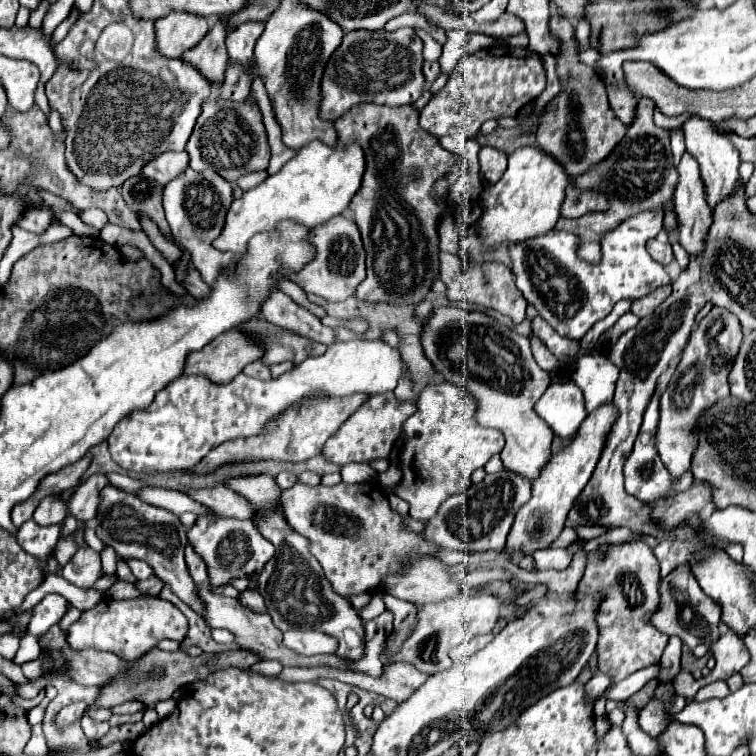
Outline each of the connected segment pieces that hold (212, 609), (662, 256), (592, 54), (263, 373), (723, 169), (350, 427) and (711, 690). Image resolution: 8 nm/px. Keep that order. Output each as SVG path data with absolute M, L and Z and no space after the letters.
M202 584L198 588L198 596L204 602L202 618L206 620L206 624L210 628L230 630L234 634L234 642L240 648L250 648L250 650L258 652L262 658L266 658L266 660L278 660L282 666L332 666L332 668L346 670L348 660L342 660L338 656L300 656L300 654L288 650L282 644L282 632L272 624L272 618L268 614L256 614L250 608L246 608L244 604L240 604L240 600L226 598L226 596L220 596L220 594L210 594L208 584Z
M662 230L656 238L652 238L652 240L648 242L648 252L650 252L650 256L652 256L654 260L658 260L658 262L664 264L664 266L668 266L668 264L672 262L672 246L670 246L670 242L668 242L666 230Z
M578 44L577 48L579 52L580 61L594 68L596 60L598 60L598 58L602 56L600 52L598 52L596 49L594 49L591 46L582 47L580 44Z
M252 362L252 364L248 364L242 372L244 372L246 376L254 376L254 378L258 378L258 380L270 380L270 378L272 378L272 376L270 376L270 370L266 368L264 362Z
M690 116L686 120L684 136L686 136L686 152L690 152L690 156L694 156L700 166L700 174L706 190L706 202L714 210L718 202L726 200L726 196L732 196L734 190L738 188L738 166L740 166L738 150L724 134L718 134L712 122L702 120L698 116Z
M384 392L384 394L372 394L366 404L362 404L340 428L334 436L330 436L330 440L326 442L326 446L322 448L322 456L336 464L336 466L344 466L348 462L364 462L370 464L372 460L378 458L388 458L390 450L394 446L394 442L400 438L402 434L402 426L406 422L406 418L410 418L410 414L414 414L416 410L416 402L400 402L394 392Z
M724 680L716 681L702 687L694 697L695 701L704 701L710 698L725 698L730 694L728 685Z

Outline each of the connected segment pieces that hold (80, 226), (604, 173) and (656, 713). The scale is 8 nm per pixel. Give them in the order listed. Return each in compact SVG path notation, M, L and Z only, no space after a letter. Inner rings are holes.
M70 210L54 212L54 216L58 218L58 222L62 222L62 224L70 226L70 228L74 230L74 234L80 234L80 236L98 236L98 234L100 234L98 230L94 230L94 228L86 226L86 224L78 218L78 214L74 214L74 212L70 212Z
M640 98L636 108L636 120L628 128L624 140L614 148L614 152L594 166L590 172L584 174L576 184L578 186L592 186L598 190L604 190L610 198L610 210L608 212L590 212L578 220L566 220L560 218L556 222L556 230L572 232L580 238L580 254L590 260L600 260L600 238L614 230L620 222L626 218L642 212L642 210L654 210L662 208L664 202L668 202L674 196L674 188L678 182L678 172L672 164L672 152L670 152L670 134L662 128L658 128L652 120L654 116L654 102L650 98Z
M650 700L640 712L640 728L652 738L658 738L658 734L662 734L668 722L670 722L670 714L666 714L662 700Z

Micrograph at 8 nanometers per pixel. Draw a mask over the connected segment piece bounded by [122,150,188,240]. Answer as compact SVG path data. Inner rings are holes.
M182 150L182 152L164 152L164 154L160 154L158 158L150 160L150 162L142 168L142 174L140 174L140 176L134 176L134 178L130 178L130 180L126 180L126 182L122 184L122 196L124 196L126 204L128 204L134 212L138 212L138 214L148 214L170 240L174 240L174 238L172 238L170 228L168 228L166 218L164 218L162 190L164 190L164 186L166 186L172 178L176 178L180 172L184 172L186 166L188 166L188 152L186 152L186 150Z

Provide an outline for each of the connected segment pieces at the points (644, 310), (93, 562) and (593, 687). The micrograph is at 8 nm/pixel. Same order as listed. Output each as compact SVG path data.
M666 284L666 286L660 286L658 290L646 294L644 298L634 300L632 302L632 314L636 314L638 318L644 318L644 316L652 314L658 308L658 304L662 304L670 296L670 292L672 292L672 286Z
M82 548L80 552L76 552L62 570L62 576L66 576L68 582L86 590L94 586L100 574L102 574L100 558L92 548Z
M598 672L598 674L592 676L592 680L586 684L586 694L588 694L588 696L598 696L598 694L602 694L602 692L610 686L610 682L612 682L610 676Z

